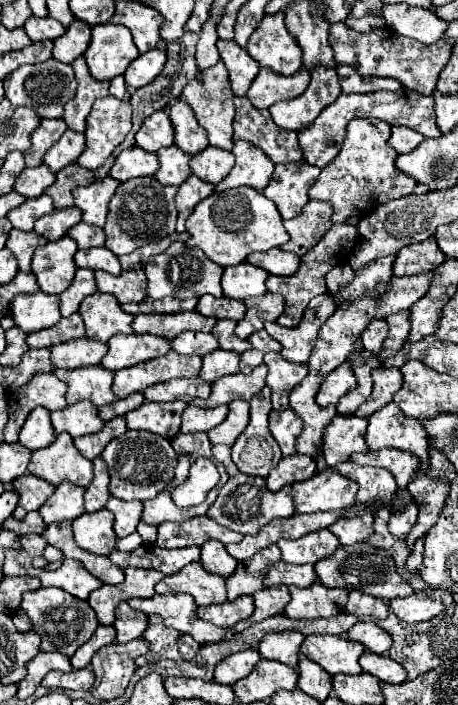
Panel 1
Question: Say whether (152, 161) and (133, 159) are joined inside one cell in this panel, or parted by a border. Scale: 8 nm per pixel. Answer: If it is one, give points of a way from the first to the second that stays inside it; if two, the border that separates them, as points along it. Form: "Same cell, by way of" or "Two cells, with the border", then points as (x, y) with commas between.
Same cell, by way of (143, 159)

